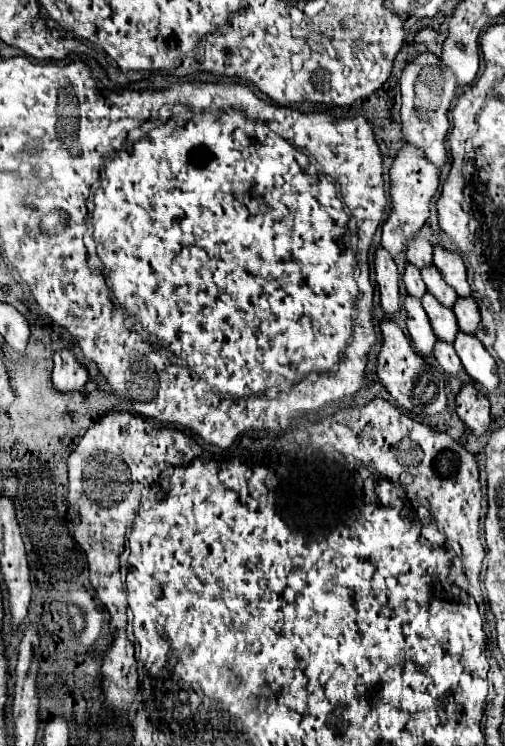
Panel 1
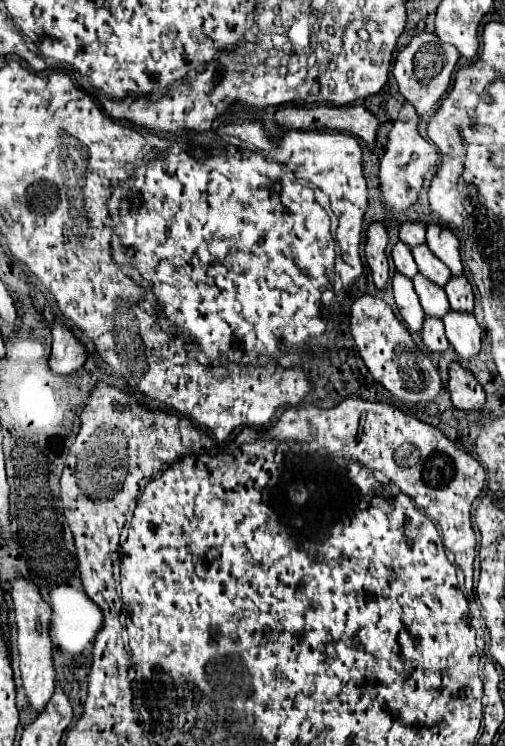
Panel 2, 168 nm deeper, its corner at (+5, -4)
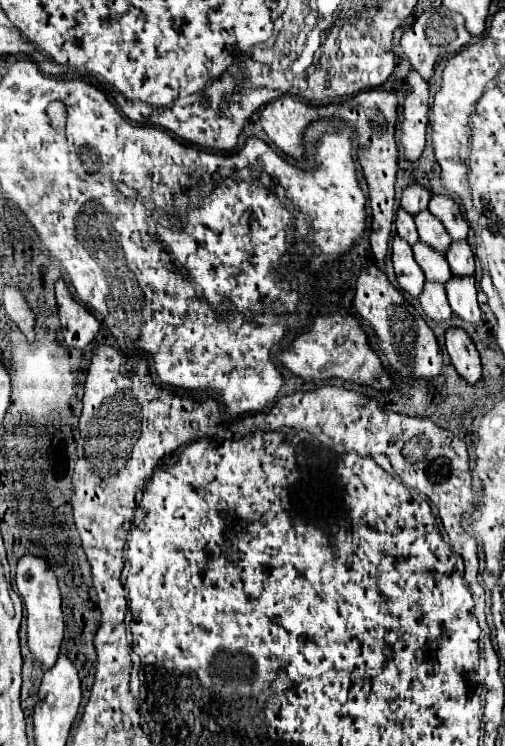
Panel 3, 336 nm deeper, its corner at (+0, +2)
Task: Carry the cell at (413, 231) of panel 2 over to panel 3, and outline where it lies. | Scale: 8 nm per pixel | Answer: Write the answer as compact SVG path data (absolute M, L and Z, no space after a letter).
M412 181L402 189L402 207L412 215L426 209L428 201L430 201L430 191L418 181Z

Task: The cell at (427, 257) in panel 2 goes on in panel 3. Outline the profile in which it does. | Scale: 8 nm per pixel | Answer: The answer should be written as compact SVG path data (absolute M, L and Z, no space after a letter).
M428 209L420 211L414 219L416 219L418 235L424 243L440 251L446 251L450 247L450 235L446 235L446 227L442 227L442 223L434 219L434 215L430 215Z

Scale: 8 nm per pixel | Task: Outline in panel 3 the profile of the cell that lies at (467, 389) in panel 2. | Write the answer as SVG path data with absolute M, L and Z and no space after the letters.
M450 327L446 329L446 349L450 353L450 359L456 367L456 371L468 381L478 383L482 377L482 365L480 365L480 353L472 341L472 337L460 329Z

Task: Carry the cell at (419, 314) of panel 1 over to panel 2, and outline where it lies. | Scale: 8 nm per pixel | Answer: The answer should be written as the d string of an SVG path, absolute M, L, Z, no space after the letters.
M395 273L393 277L393 295L395 303L399 307L399 313L407 325L409 331L421 331L425 313L417 301L417 293L413 293L413 283L411 279L403 277L401 273Z

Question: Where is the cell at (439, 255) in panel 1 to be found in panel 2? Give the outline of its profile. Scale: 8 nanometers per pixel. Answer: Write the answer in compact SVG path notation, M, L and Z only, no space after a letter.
M427 225L427 247L435 253L439 261L443 261L453 277L463 275L463 265L459 257L459 241L457 237L441 225Z

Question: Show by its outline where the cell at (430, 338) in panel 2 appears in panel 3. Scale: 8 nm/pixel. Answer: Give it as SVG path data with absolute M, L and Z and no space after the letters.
M424 283L422 295L418 297L424 313L428 317L432 317L434 321L448 321L452 317L448 299L446 299L446 291L442 287L438 287L438 283Z

